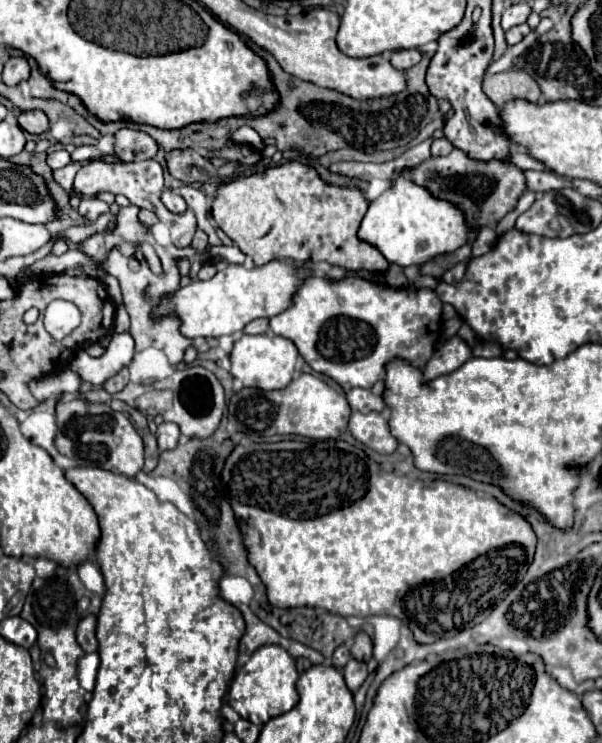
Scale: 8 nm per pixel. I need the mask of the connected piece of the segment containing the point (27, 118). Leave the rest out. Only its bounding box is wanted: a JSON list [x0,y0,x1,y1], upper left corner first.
[15,110,49,134]

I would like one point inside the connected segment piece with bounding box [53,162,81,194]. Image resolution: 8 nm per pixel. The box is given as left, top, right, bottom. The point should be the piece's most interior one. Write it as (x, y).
(64, 176)

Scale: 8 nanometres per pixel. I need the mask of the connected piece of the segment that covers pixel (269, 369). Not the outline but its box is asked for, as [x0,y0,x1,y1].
[231,334,297,390]

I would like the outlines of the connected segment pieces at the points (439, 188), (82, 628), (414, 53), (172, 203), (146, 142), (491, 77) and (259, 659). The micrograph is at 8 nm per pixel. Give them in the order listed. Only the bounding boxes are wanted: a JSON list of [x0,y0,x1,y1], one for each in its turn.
[[391,148,527,276],[77,614,97,652],[389,50,421,70],[161,188,187,214],[113,128,157,162],[483,68,541,106],[229,646,299,726]]

